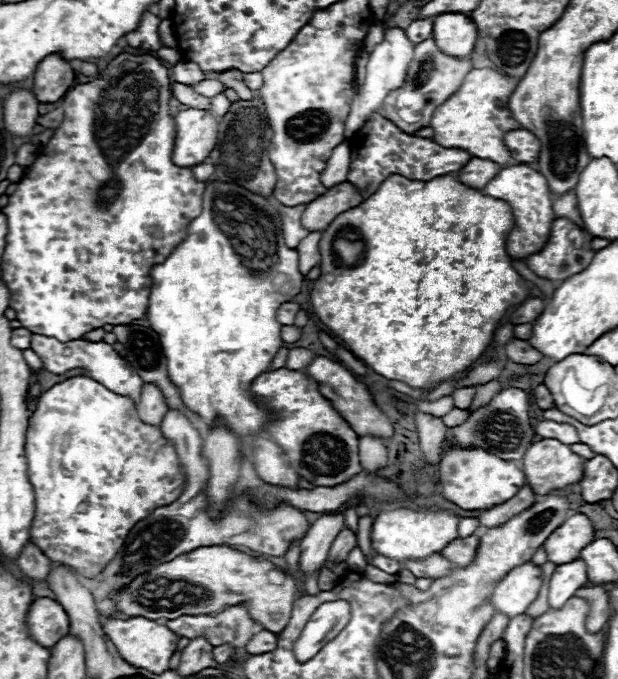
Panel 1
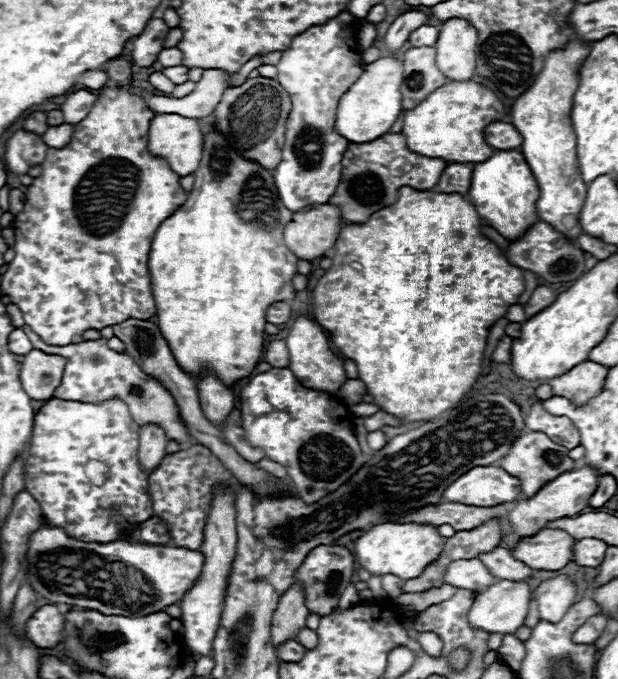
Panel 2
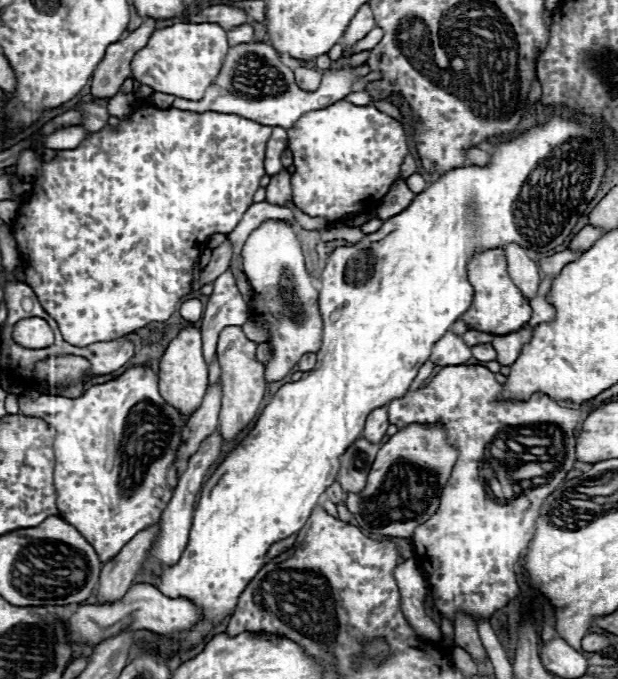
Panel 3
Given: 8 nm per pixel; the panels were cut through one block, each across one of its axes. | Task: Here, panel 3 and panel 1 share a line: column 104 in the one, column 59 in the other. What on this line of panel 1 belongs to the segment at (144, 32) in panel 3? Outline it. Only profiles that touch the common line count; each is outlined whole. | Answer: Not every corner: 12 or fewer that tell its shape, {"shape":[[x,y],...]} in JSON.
{"shape":[[60,54],[34,72],[38,102],[56,102],[74,86],[74,68]]}

